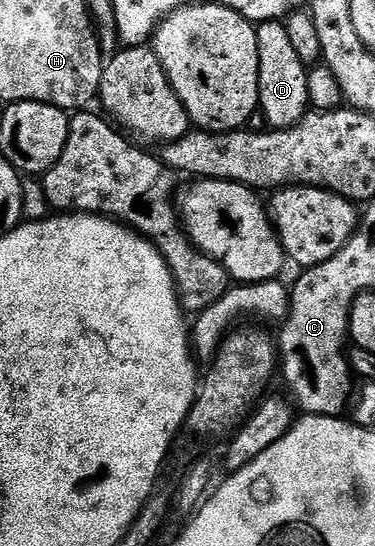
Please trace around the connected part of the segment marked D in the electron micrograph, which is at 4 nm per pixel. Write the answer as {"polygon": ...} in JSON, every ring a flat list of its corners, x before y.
{"polygon":[[267,20,257,25,259,40,259,104,258,107,263,114,265,123,271,129,290,128,294,124,299,124,303,116,310,108,308,98,308,71,307,65,300,62,296,55,296,50,292,42,288,39,288,30,285,23,276,20]]}

